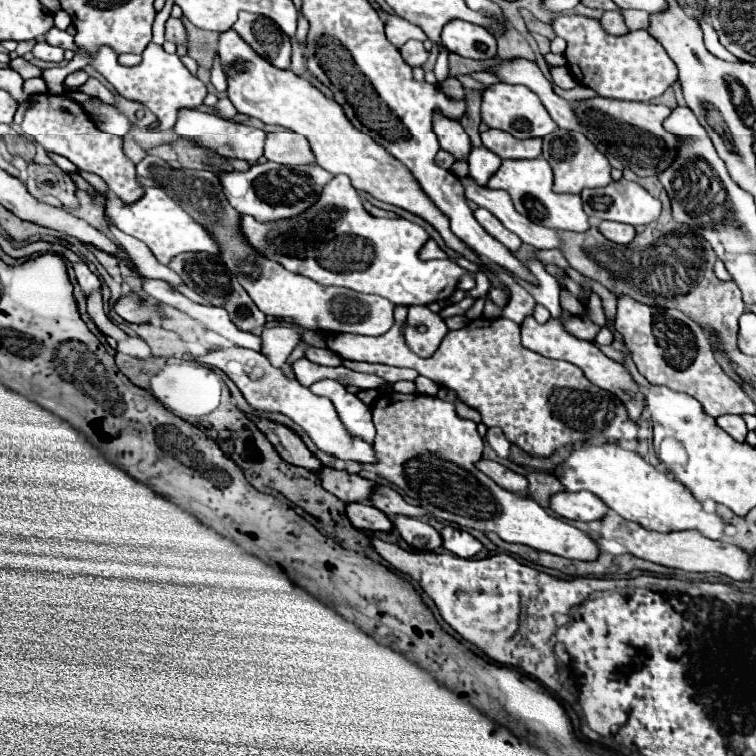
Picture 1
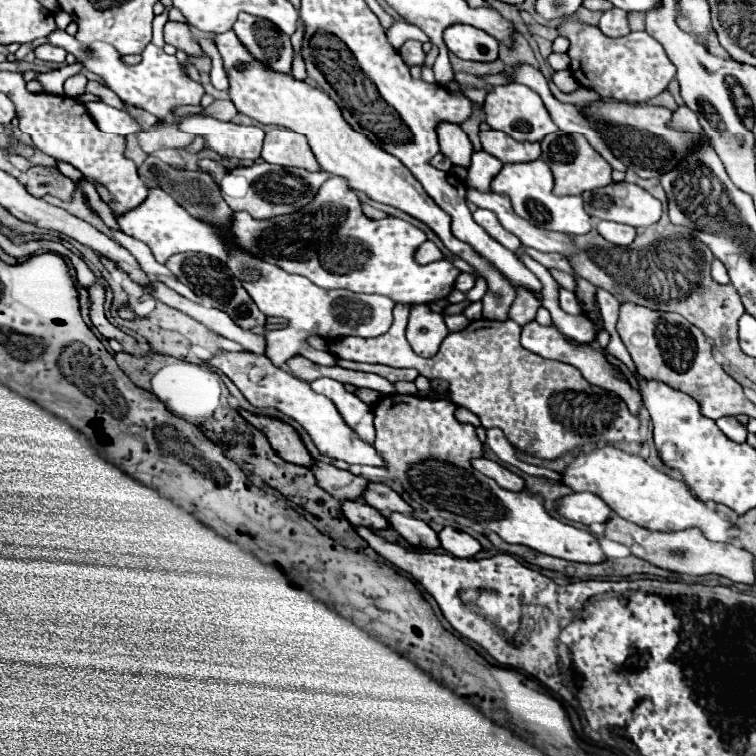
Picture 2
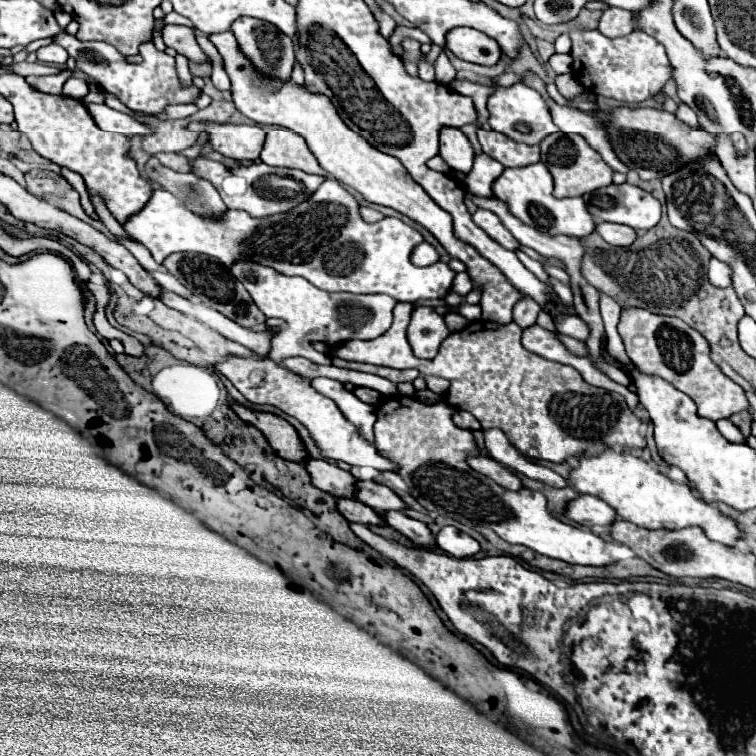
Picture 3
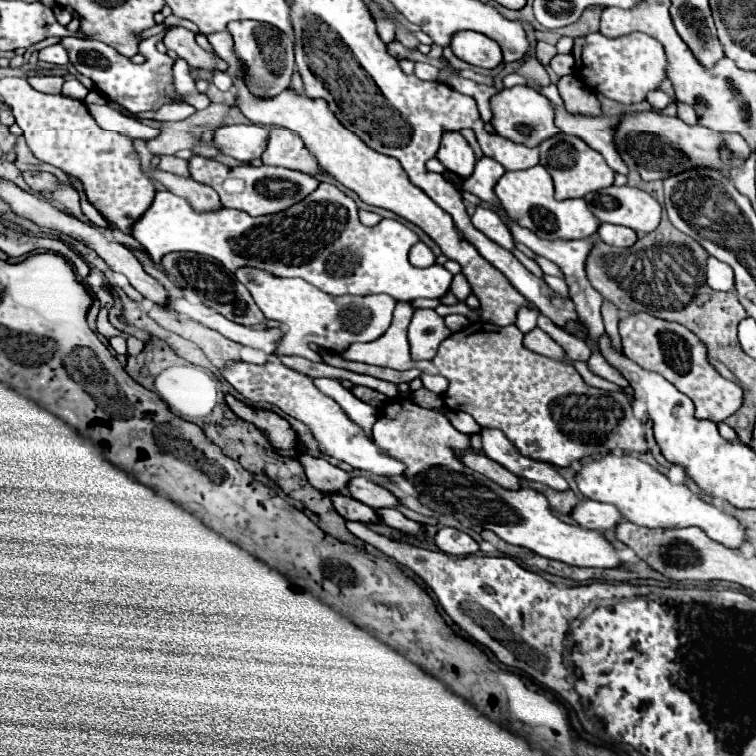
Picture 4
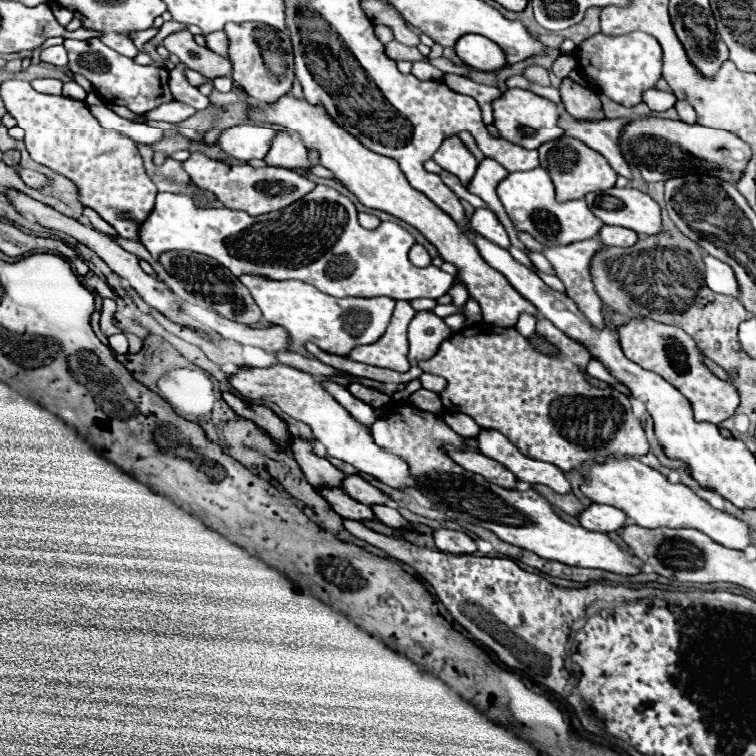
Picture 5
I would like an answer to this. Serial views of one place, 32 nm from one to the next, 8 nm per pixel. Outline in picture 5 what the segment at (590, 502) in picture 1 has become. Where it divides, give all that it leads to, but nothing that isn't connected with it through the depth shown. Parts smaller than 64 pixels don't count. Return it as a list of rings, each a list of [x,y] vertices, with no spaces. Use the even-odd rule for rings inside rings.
[[[596,502],[582,508],[576,518],[586,530],[596,530],[596,532],[618,532],[624,524],[628,524],[624,512]]]

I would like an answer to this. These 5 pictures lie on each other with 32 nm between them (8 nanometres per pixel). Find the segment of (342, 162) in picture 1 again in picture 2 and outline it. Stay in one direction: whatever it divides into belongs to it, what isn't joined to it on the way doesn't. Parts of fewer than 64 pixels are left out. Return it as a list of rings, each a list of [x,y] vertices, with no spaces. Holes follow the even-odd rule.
[[[228,30],[222,34],[216,34],[214,38],[218,52],[224,60],[224,70],[230,80],[230,100],[234,102],[236,110],[240,114],[246,114],[262,124],[276,124],[284,126],[288,130],[294,130],[298,134],[304,134],[308,138],[308,144],[320,164],[322,170],[334,174],[334,176],[344,176],[350,184],[350,188],[364,192],[368,198],[390,204],[400,208],[402,212],[408,212],[410,216],[422,220],[428,224],[444,242],[448,250],[452,250],[456,256],[464,258],[468,264],[476,268],[476,274],[484,276],[488,282],[488,292],[482,298],[484,302],[484,318],[488,320],[506,320],[506,312],[514,300],[514,290],[512,286],[502,278],[502,274],[488,264],[480,254],[476,254],[466,242],[458,240],[452,230],[450,230],[450,216],[442,212],[424,192],[424,188],[418,184],[418,180],[396,160],[392,154],[386,154],[378,144],[368,140],[366,134],[356,132],[342,116],[340,106],[324,92],[318,88],[310,86],[306,80],[296,80],[292,74],[280,74],[272,72],[272,68],[262,66],[250,52],[240,44],[236,38],[236,32]]]

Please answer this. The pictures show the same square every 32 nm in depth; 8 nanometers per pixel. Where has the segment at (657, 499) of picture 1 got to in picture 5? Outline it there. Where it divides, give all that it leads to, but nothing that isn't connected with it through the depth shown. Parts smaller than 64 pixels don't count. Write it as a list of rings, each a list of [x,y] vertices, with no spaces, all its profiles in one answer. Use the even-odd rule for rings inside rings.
[[[608,456],[606,462],[590,464],[584,472],[584,484],[580,486],[580,490],[594,502],[616,506],[632,522],[644,528],[698,528],[714,542],[736,550],[744,550],[752,542],[748,526],[742,524],[738,518],[712,508],[688,486],[672,484],[664,474],[642,464],[638,458]]]

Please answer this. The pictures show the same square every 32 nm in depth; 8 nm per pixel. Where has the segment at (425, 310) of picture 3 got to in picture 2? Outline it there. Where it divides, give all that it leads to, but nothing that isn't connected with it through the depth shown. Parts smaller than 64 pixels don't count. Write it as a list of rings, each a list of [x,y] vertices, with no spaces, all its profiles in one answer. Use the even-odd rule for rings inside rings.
[[[426,304],[410,308],[405,335],[418,356],[424,356],[423,358],[434,356],[438,352],[438,346],[446,338],[446,334],[448,328],[444,324],[442,314],[432,312],[430,308],[426,308]]]

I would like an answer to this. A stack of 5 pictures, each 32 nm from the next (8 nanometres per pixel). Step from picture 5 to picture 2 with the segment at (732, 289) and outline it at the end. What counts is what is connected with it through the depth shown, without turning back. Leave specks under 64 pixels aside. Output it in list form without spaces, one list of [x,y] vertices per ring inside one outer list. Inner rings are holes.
[[[714,260],[714,262],[712,262],[712,278],[714,278],[716,282],[720,282],[720,284],[728,284],[728,282],[730,282],[728,272],[726,272],[726,268],[724,268],[724,264],[722,264],[720,260]]]

